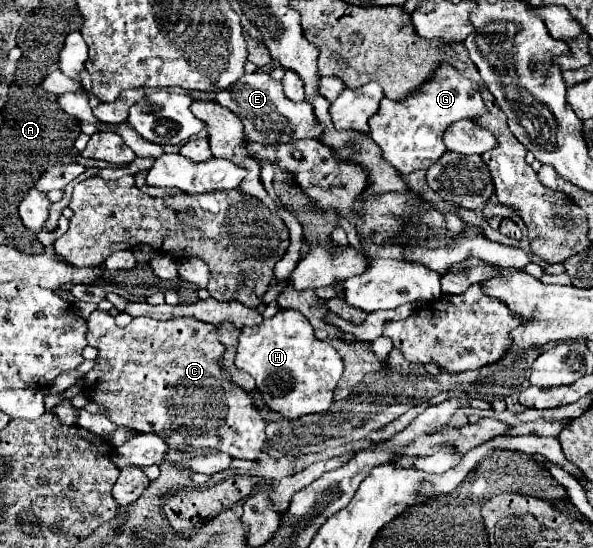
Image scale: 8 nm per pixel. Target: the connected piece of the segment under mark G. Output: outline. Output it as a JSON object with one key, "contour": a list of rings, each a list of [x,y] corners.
{"contour":[[[441,64],[431,82],[425,86],[427,88],[421,88],[417,96],[409,96],[409,100],[403,102],[393,102],[384,97],[379,112],[369,120],[369,136],[381,148],[381,158],[387,160],[401,174],[427,170],[447,150],[443,144],[445,128],[455,120],[471,120],[473,116],[485,112],[479,86],[459,76],[459,72],[453,70],[449,64]]]}

